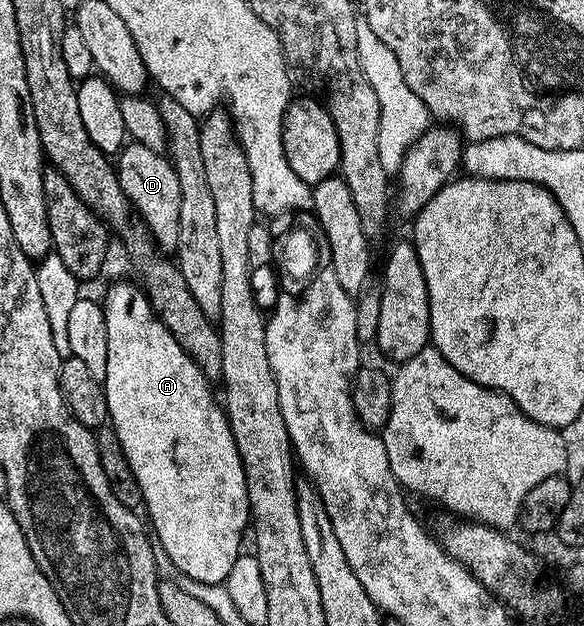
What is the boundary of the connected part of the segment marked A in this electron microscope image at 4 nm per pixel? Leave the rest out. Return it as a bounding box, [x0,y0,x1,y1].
[101,281,251,586]

